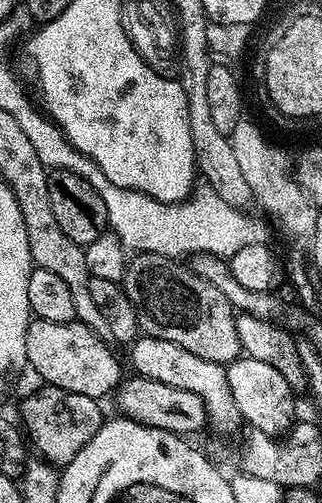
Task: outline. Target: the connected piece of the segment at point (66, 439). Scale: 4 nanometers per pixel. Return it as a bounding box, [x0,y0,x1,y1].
[19,384,103,468]

